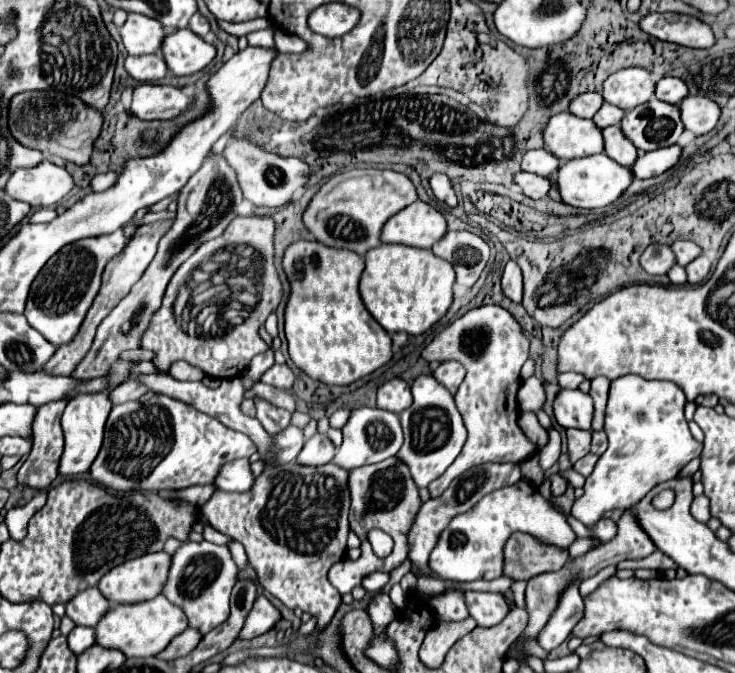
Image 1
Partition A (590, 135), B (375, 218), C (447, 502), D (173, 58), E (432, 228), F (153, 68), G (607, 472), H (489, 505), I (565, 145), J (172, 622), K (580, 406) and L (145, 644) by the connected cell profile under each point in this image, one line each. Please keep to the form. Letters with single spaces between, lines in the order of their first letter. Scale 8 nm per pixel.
A I
B
C
D
E
F
G
H
J L
K

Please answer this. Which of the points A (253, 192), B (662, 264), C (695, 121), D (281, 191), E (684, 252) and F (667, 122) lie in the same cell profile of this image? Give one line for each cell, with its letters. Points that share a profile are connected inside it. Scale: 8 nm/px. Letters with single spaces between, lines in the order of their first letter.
A D
B
C
E
F

